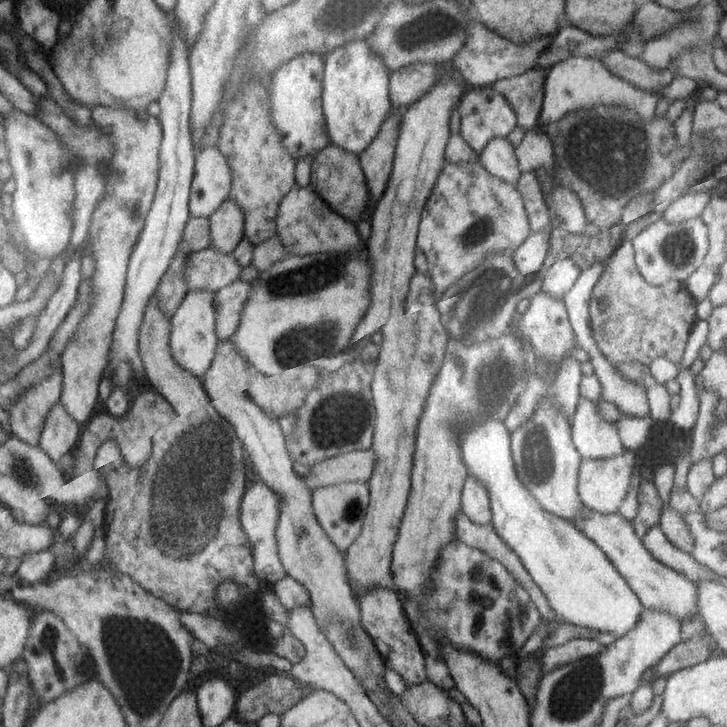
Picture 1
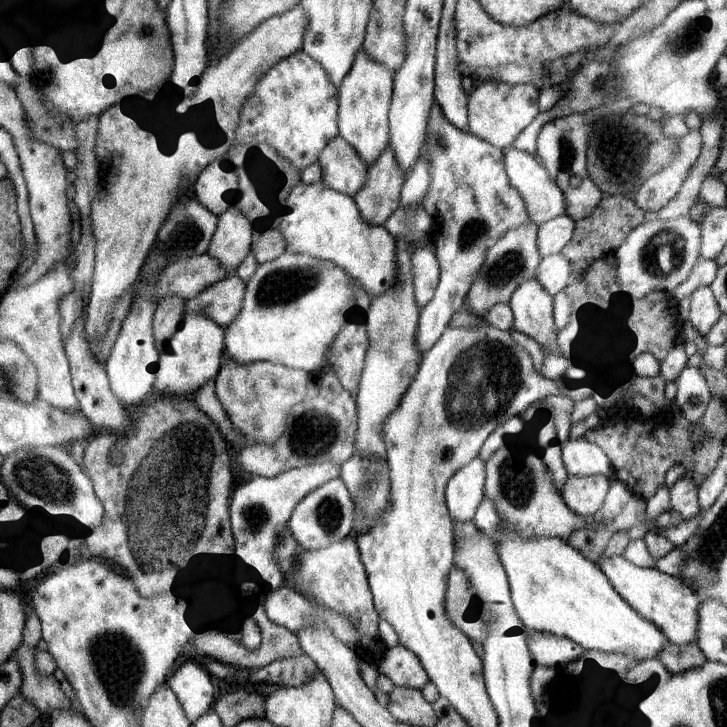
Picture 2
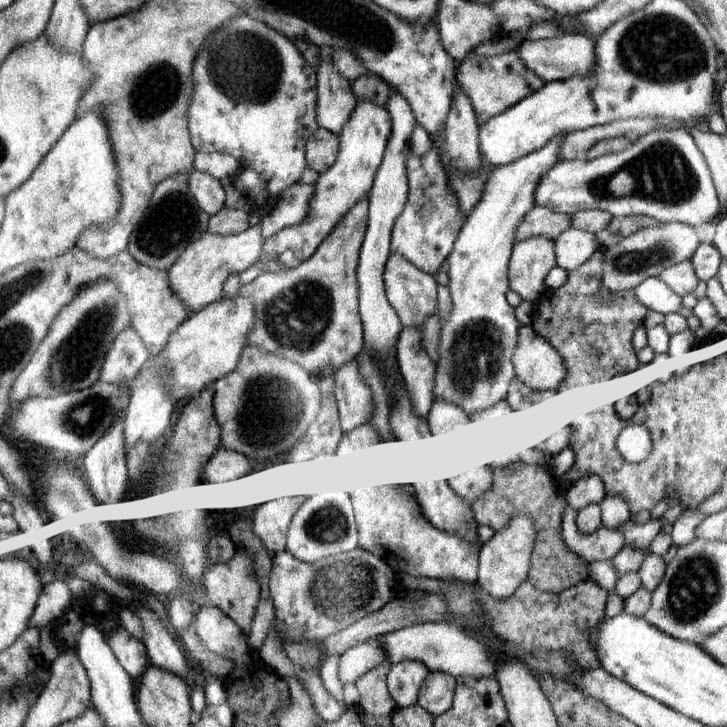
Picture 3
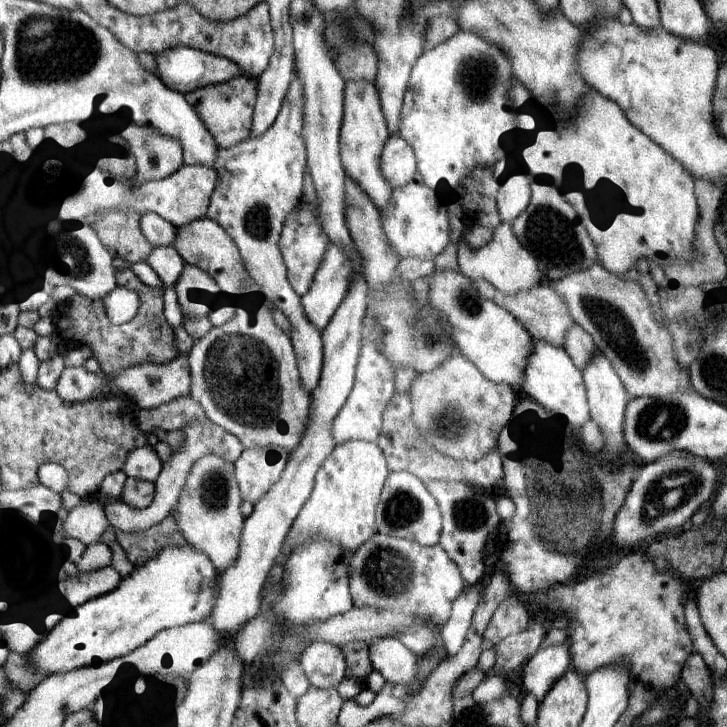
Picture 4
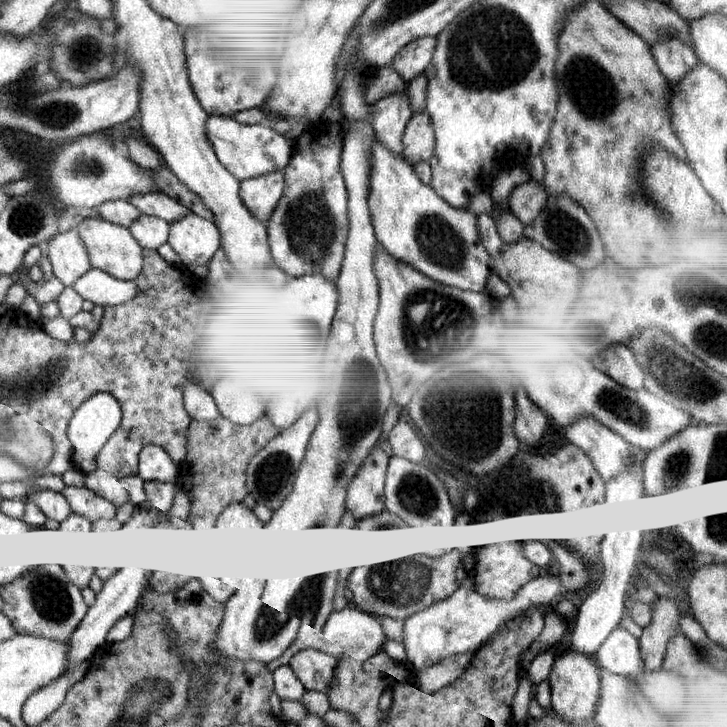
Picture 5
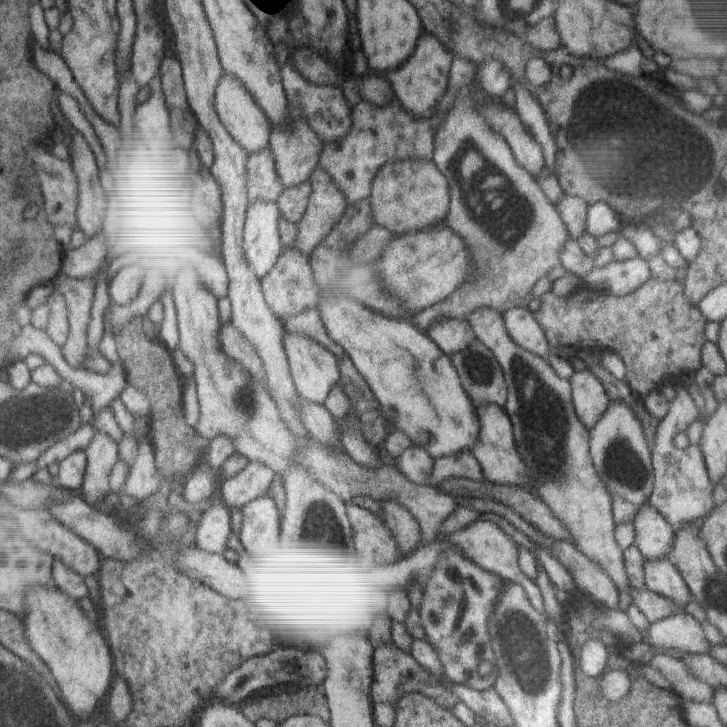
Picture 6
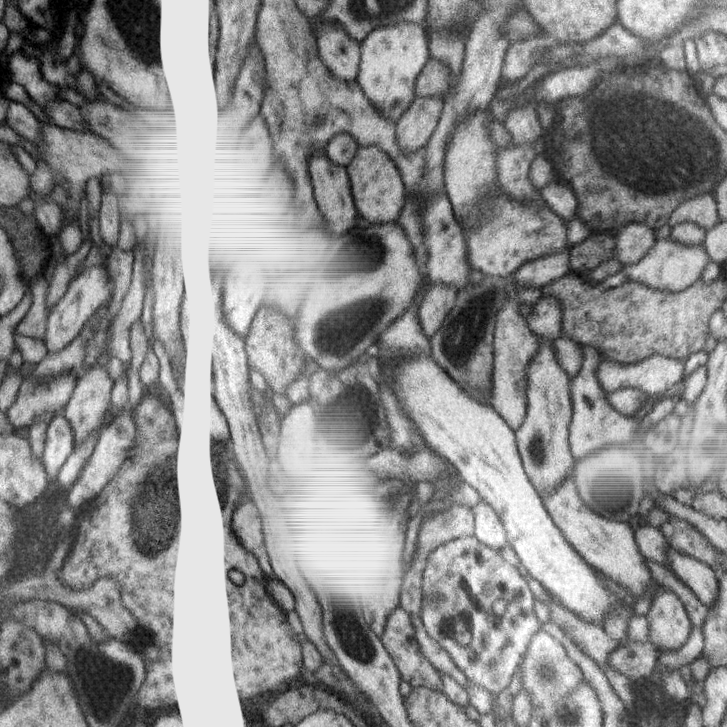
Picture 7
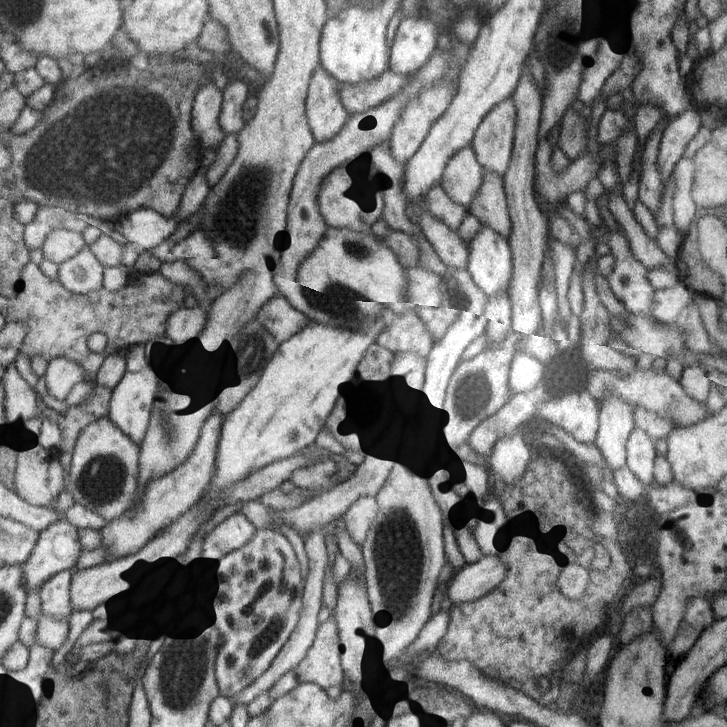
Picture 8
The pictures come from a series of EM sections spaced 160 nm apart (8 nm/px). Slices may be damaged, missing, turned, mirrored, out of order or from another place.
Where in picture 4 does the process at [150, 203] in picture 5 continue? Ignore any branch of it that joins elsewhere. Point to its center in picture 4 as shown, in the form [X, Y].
[202, 244]

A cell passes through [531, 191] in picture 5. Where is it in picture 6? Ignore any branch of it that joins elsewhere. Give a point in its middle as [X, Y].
[243, 119]

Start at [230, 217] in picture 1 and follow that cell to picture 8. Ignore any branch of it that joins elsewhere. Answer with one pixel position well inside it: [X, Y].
[462, 178]

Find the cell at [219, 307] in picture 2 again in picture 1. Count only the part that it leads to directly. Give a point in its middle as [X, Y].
[231, 302]

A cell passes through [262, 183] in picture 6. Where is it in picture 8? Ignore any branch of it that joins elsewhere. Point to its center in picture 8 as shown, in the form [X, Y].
[490, 205]

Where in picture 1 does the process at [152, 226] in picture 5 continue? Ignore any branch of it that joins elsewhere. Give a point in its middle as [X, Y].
[562, 276]

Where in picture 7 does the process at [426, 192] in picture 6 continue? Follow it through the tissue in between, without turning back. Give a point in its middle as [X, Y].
[378, 193]

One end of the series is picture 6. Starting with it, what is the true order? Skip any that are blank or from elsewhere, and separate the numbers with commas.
6, 8, 7, 1, 2, 4, 3, 5

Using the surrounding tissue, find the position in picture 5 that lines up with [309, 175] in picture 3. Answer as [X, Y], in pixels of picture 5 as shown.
[425, 174]

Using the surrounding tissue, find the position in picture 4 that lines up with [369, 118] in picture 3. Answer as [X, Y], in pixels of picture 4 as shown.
[354, 128]

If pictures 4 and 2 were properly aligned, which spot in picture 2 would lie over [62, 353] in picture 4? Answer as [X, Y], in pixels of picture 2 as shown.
[664, 353]

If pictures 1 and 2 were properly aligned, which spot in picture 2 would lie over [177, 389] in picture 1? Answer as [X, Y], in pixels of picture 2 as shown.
[192, 382]

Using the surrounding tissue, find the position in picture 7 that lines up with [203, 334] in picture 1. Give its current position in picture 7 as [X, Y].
[232, 326]

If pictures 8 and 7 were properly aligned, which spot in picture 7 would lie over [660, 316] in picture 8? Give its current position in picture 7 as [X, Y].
[74, 313]

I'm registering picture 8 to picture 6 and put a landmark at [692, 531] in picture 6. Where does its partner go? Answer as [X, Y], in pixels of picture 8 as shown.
[23, 528]

